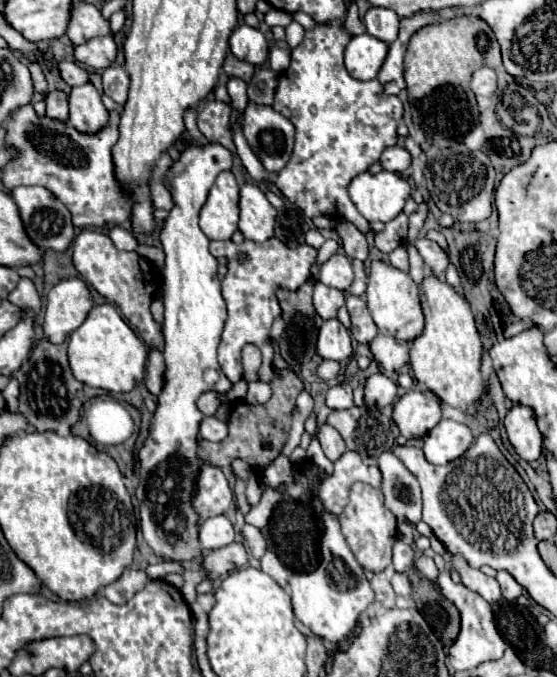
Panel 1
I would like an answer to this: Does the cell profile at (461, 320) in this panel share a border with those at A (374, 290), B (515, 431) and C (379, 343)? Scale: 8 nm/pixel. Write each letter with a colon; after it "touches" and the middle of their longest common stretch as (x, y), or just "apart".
A: touches (423, 315)
B: apart
C: touches (409, 354)

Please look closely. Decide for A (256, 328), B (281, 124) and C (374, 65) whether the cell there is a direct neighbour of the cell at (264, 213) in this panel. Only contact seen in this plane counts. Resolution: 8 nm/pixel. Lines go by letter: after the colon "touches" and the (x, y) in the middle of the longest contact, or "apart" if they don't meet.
A: touches (259, 242)
B: apart
C: apart

